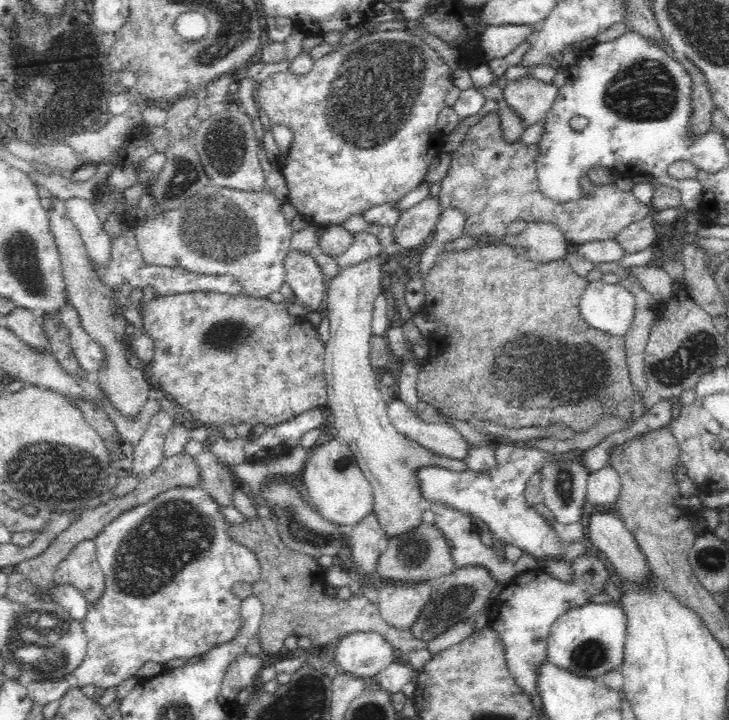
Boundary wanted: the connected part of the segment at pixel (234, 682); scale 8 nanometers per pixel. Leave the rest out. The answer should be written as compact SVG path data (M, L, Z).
M245 653L237 657L228 668L222 680L221 694L227 702L236 703L238 694L255 682L256 674L263 669L260 654Z

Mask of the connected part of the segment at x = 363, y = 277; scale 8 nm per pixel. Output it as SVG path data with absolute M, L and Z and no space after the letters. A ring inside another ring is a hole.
M383 253L363 260L354 266L346 267L334 279L328 279L328 319L330 319L330 340L325 344L324 370L326 373L326 388L328 393L327 408L332 409L336 437L346 443L354 453L359 467L373 488L373 513L378 517L378 524L386 528L388 536L400 537L402 533L416 529L422 521L422 512L418 504L424 501L420 498L421 485L417 479L417 470L426 467L444 467L448 470L468 470L463 460L454 460L446 456L432 456L428 448L418 448L414 440L402 436L394 429L387 404L382 399L379 389L379 371L375 370L370 360L371 320L373 304L376 298L384 292L382 281L382 263L386 260Z

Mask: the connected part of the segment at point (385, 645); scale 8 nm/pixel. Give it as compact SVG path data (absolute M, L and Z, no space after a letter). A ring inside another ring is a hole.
M351 632L335 645L335 660L342 672L357 678L370 678L388 669L402 657L380 634Z

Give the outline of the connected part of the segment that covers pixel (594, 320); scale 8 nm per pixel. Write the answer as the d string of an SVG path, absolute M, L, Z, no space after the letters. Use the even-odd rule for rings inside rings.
M602 279L589 282L579 301L581 317L594 329L612 335L626 336L634 318L635 297L620 284L606 284Z

